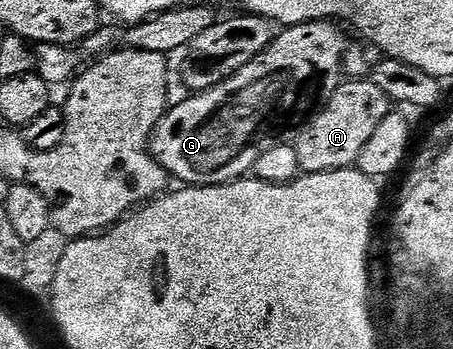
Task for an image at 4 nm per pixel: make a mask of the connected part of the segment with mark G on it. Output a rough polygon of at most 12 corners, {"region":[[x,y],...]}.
{"region":[[334,21],[172,104],[153,134],[187,187],[246,178],[341,84]]}

